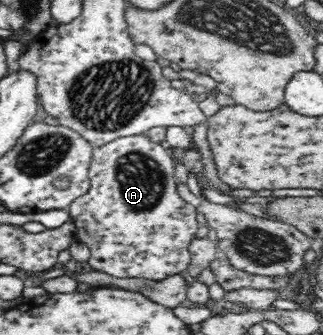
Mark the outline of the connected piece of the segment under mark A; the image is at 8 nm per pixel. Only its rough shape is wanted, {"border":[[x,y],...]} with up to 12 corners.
{"border":[[146,133],[93,151],[68,212],[92,271],[187,270],[198,210]]}

